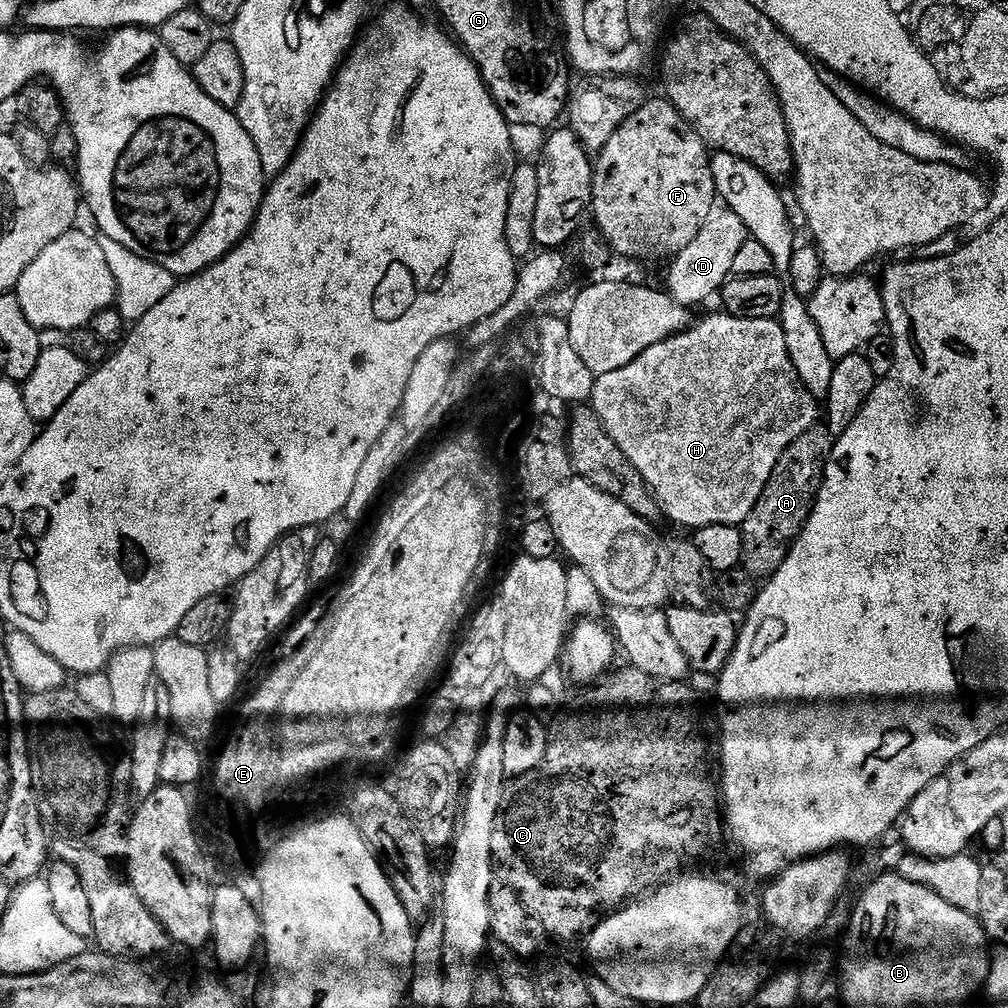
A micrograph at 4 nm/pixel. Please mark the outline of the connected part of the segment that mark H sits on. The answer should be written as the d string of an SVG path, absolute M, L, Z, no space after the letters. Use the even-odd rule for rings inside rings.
M727 314L719 315L708 316L705 320L697 319L684 331L677 332L675 336L650 346L650 350L634 358L634 362L630 362L622 370L597 376L590 401L591 408L596 411L596 417L602 427L608 431L610 438L614 438L618 450L622 450L622 454L626 454L626 458L638 470L638 474L642 474L645 484L648 485L648 491L656 497L661 513L689 530L719 524L743 525L745 518L754 510L762 490L766 490L766 482L770 482L770 474L774 474L774 466L778 466L778 458L782 458L790 442L794 442L802 434L806 434L806 430L817 427L818 424L816 420L818 400L803 385L794 363L791 362L786 337L779 319L751 320Z

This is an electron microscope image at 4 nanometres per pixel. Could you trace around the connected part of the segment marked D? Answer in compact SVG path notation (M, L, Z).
M727 206L713 208L710 218L706 218L706 226L698 230L698 238L694 238L694 242L690 242L690 246L686 246L686 250L679 252L671 261L672 269L668 272L666 285L668 295L685 306L700 304L715 292L717 295L732 276L734 257L749 238L742 218L738 218L734 210Z

